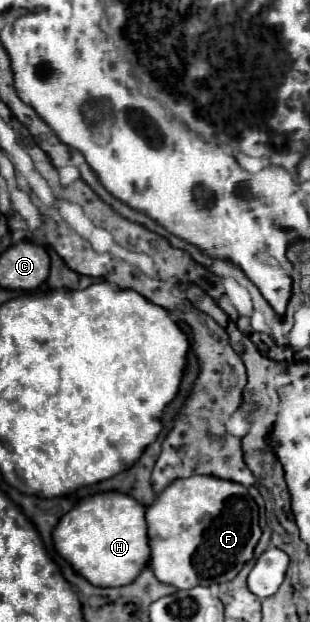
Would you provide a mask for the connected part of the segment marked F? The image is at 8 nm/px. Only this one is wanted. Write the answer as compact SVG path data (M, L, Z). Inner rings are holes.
M189 476L173 480L147 508L147 526L151 546L149 566L153 574L157 576L157 580L181 590L233 580L245 566L245 562L253 558L253 550L261 538L259 508L249 490L237 482L213 476Z

